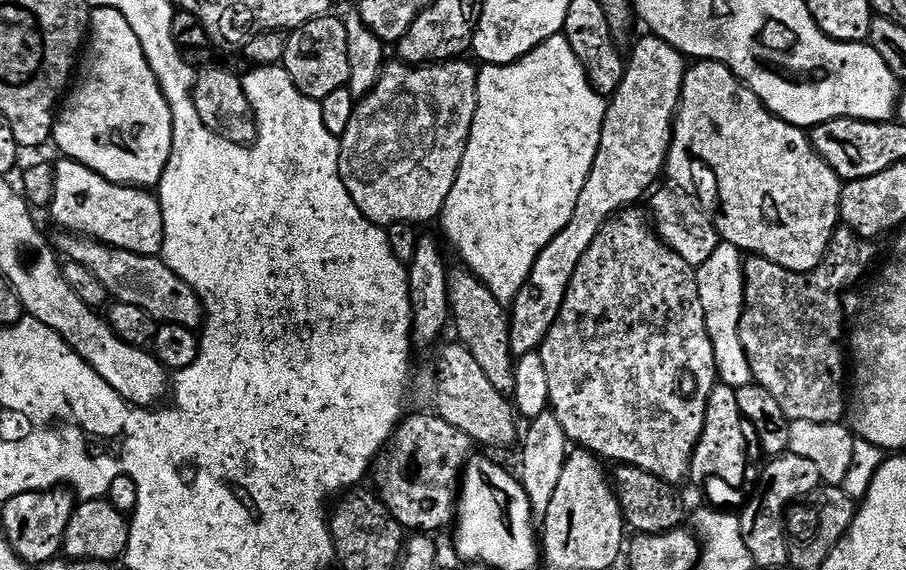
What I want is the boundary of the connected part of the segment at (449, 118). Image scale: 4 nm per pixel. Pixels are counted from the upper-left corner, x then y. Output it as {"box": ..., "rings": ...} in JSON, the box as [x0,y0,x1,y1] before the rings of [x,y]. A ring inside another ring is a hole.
{"box":[339,58,476,226],"rings":[[[457,58],[443,64],[429,64],[427,66],[409,66],[403,62],[385,63],[382,74],[369,96],[363,97],[357,103],[354,114],[350,118],[350,126],[346,126],[346,134],[339,137],[340,141],[340,177],[350,194],[354,198],[354,206],[362,210],[362,214],[371,224],[387,226],[390,224],[410,224],[421,226],[427,220],[441,215],[446,198],[450,198],[450,190],[454,190],[454,182],[458,178],[458,170],[462,166],[462,158],[466,154],[466,146],[470,138],[470,126],[474,122],[476,113],[476,73],[475,63],[467,64],[467,59]]]}

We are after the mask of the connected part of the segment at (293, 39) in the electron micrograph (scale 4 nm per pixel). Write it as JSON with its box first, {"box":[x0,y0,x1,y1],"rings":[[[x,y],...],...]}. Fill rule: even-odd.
{"box":[282,14,350,100],"rings":[[[329,14],[306,22],[300,28],[291,29],[282,67],[290,74],[297,90],[312,100],[324,100],[326,94],[347,88],[350,78],[350,46],[344,20],[336,17],[336,14]]]}

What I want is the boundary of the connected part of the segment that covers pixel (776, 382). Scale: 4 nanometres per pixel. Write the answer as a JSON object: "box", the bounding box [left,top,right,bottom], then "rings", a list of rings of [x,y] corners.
{"box":[740,227,877,424],"rings":[[[837,227],[832,241],[828,247],[828,253],[824,256],[824,261],[812,272],[787,272],[782,266],[772,264],[760,256],[749,255],[744,262],[744,313],[740,319],[740,341],[742,350],[748,359],[748,365],[752,371],[752,378],[755,383],[761,384],[770,394],[774,394],[774,399],[778,406],[782,406],[782,414],[786,414],[788,421],[798,422],[830,422],[831,424],[841,423],[846,416],[846,344],[840,339],[846,336],[846,317],[844,315],[844,295],[849,290],[857,287],[856,283],[868,272],[868,267],[876,260],[877,245],[870,240],[863,240],[858,234],[854,234],[848,228]]]}

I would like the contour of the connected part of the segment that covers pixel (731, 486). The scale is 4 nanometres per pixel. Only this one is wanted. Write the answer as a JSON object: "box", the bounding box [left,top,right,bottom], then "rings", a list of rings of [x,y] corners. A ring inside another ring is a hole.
{"box":[690,383,750,510],"rings":[[[717,383],[708,399],[706,422],[702,438],[698,438],[698,446],[692,455],[690,473],[691,483],[696,483],[704,491],[705,498],[709,500],[707,503],[713,509],[736,510],[745,503],[744,479],[748,476],[748,440],[750,444],[744,415],[742,410],[738,410],[736,389]]]}

